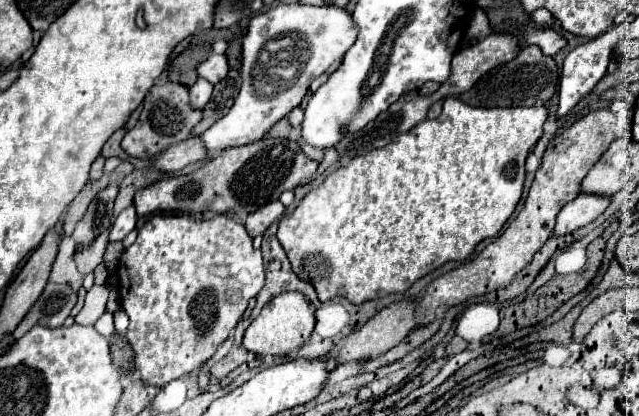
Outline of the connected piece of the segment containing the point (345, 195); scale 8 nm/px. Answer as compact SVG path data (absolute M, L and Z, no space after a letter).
M445 98L443 102L443 112L439 118L435 120L423 120L421 124L413 126L409 132L401 134L397 140L389 142L383 148L375 148L367 154L355 156L349 164L341 166L339 170L331 172L323 184L315 186L303 200L301 204L295 208L293 214L287 214L281 222L279 222L279 230L277 230L277 238L293 266L293 272L309 282L317 296L319 302L327 302L331 298L343 296L353 304L363 304L367 300L375 300L375 298L383 298L387 294L399 292L403 294L405 290L409 290L419 278L423 278L425 274L433 272L435 268L443 266L449 260L461 262L467 260L475 246L479 242L483 242L485 238L495 236L503 224L509 220L509 216L515 212L517 202L521 200L521 192L523 192L523 182L525 182L525 158L527 154L535 148L537 140L543 136L543 124L547 120L547 108L545 106L518 106L518 107L473 107L465 102L461 102L459 98Z

